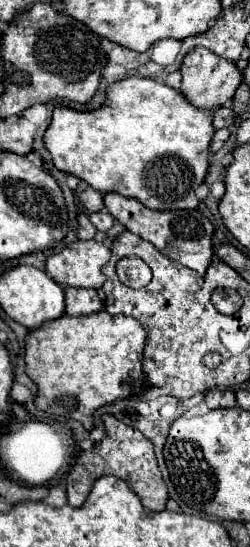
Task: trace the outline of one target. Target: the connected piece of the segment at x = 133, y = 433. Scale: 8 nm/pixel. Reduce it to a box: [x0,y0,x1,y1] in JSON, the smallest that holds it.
[66,415,168,511]

